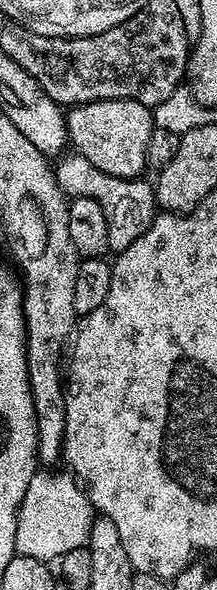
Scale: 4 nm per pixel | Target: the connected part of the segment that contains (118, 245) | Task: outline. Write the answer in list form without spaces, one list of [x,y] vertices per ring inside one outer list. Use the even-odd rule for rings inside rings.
[[[75,151],[61,156],[55,162],[54,172],[58,187],[64,192],[65,197],[94,199],[94,203],[98,203],[98,207],[102,207],[102,211],[106,215],[108,247],[113,254],[126,251],[126,247],[130,247],[130,243],[142,239],[142,235],[146,235],[146,231],[152,225],[152,220],[158,216],[155,188],[149,182],[147,185],[140,177],[106,175],[106,171],[98,171],[98,167],[94,167],[94,163],[90,163],[90,159],[86,159]]]

